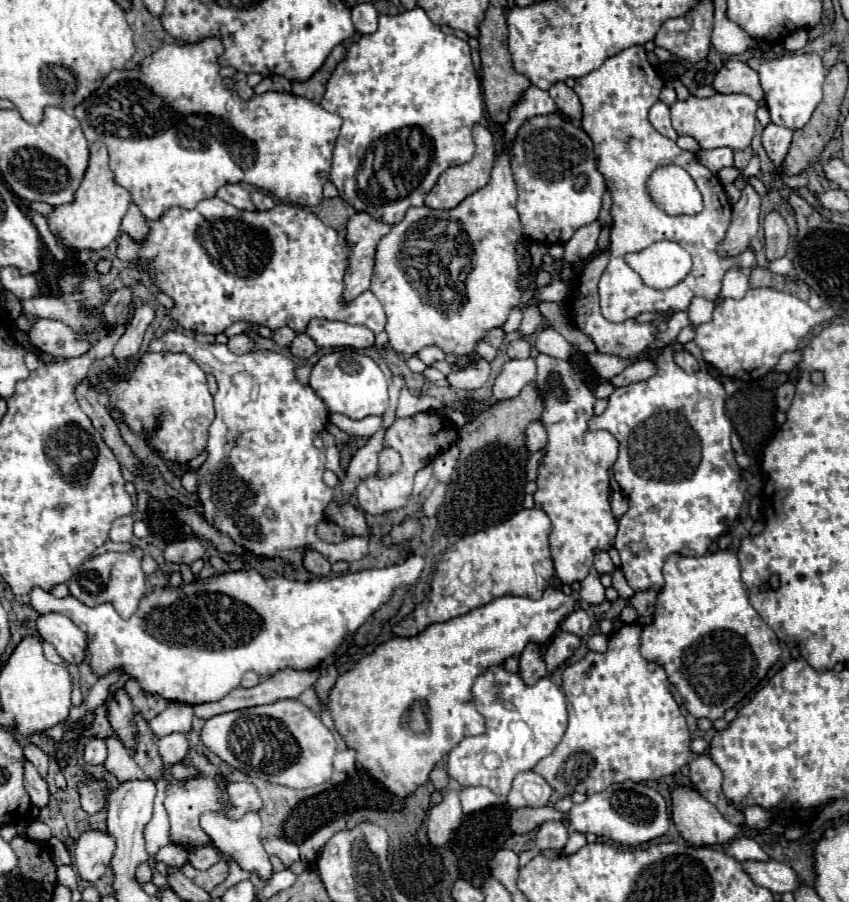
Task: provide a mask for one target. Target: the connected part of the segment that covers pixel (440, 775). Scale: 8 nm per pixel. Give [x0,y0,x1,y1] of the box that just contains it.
[431,767,449,791]

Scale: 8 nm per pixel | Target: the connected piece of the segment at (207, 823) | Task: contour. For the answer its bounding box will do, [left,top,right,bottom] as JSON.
[201,813,273,881]

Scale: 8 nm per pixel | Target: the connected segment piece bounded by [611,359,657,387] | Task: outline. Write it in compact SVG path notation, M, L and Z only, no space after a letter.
M643 359L643 361L633 363L631 367L627 367L623 373L615 375L615 377L611 379L611 383L613 383L615 387L625 387L625 385L629 385L629 383L649 379L649 377L653 377L655 373L657 373L655 361L653 361L653 359Z

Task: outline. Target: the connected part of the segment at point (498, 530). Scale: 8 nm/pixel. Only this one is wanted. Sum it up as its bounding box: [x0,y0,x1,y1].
[391,509,555,637]

